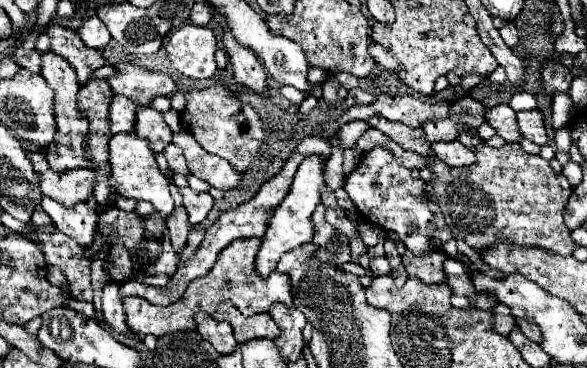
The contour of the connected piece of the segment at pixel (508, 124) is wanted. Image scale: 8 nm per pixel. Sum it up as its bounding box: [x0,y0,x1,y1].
[485,105,521,143]

